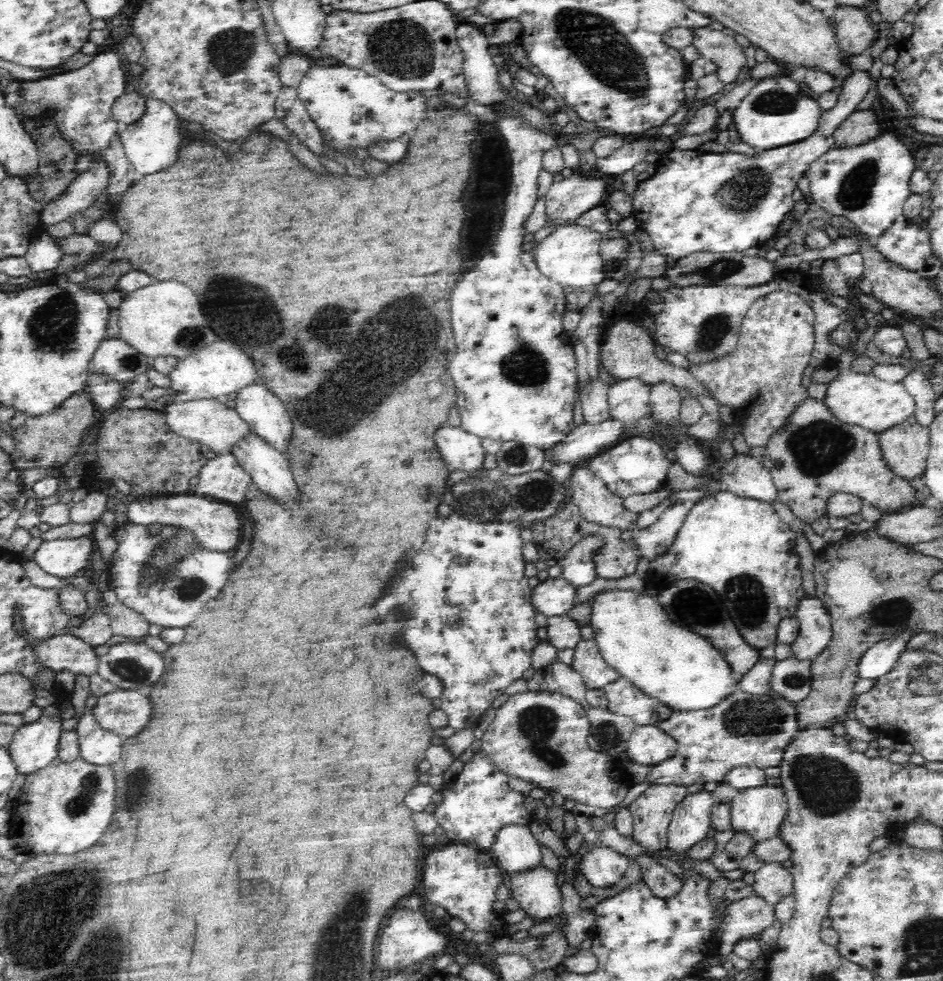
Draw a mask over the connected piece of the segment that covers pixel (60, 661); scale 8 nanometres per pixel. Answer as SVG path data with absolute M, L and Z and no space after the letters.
M14 626L14 634L32 647L34 658L46 669L70 671L75 675L90 677L98 671L99 657L88 643L74 635L58 634L46 636L42 640L29 638L29 632L23 626Z

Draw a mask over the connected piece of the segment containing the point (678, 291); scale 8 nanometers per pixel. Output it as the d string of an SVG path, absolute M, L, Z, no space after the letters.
M780 275L764 284L754 285L692 284L684 288L669 286L666 290L659 291L664 307L654 314L658 342L670 351L682 354L691 363L700 364L716 356L726 356L738 340L740 324L751 304L761 296L788 289L789 286L790 282L786 277Z

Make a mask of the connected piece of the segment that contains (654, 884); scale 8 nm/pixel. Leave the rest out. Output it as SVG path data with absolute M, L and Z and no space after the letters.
M643 856L630 857L630 860L640 865L643 880L656 896L662 898L672 897L682 890L684 878L674 874L671 869L658 862L658 859Z

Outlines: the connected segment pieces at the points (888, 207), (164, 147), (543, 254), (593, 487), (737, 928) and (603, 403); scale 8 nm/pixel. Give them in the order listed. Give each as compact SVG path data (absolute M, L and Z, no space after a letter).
M882 134L871 137L862 144L835 144L814 162L810 162L805 176L810 181L810 199L813 203L834 216L846 216L860 232L877 239L900 214L903 214L903 204L913 194L910 182L916 168L914 150L908 148L902 140L898 140L894 134Z
M148 99L146 102L146 112L144 116L135 124L123 129L122 142L126 153L126 158L130 161L136 176L142 174L154 174L170 164L176 162L178 150L184 144L184 136L179 133L177 121L179 118L170 105L162 103L160 100Z
M568 223L552 231L533 251L538 268L545 277L562 287L572 286L577 290L596 288L605 279L605 260L601 257L601 233L588 227Z
M587 462L575 465L567 484L571 500L579 506L584 519L599 526L618 528L622 532L625 532L628 528L633 528L635 534L639 531L636 522L639 513L624 508L623 499L608 490L602 480L591 471Z
M755 893L748 898L731 901L725 914L725 926L721 930L719 953L724 956L730 954L739 939L758 935L775 919L775 906Z
M602 379L586 383L580 393L584 423L595 425L611 418L609 415L609 385Z

